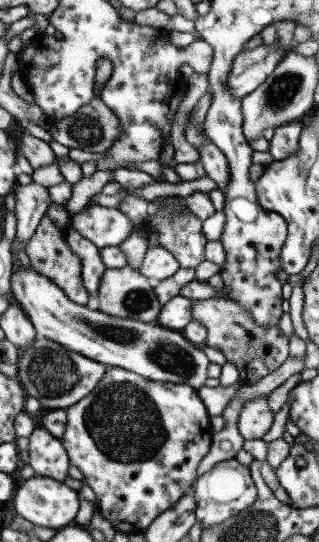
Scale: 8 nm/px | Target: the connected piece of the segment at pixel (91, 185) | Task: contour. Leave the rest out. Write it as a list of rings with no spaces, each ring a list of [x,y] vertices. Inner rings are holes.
[[[97,169],[89,177],[81,176],[80,180],[71,184],[71,197],[67,200],[65,210],[70,213],[77,213],[85,208],[90,196],[99,193],[102,186],[110,182],[110,170]]]

